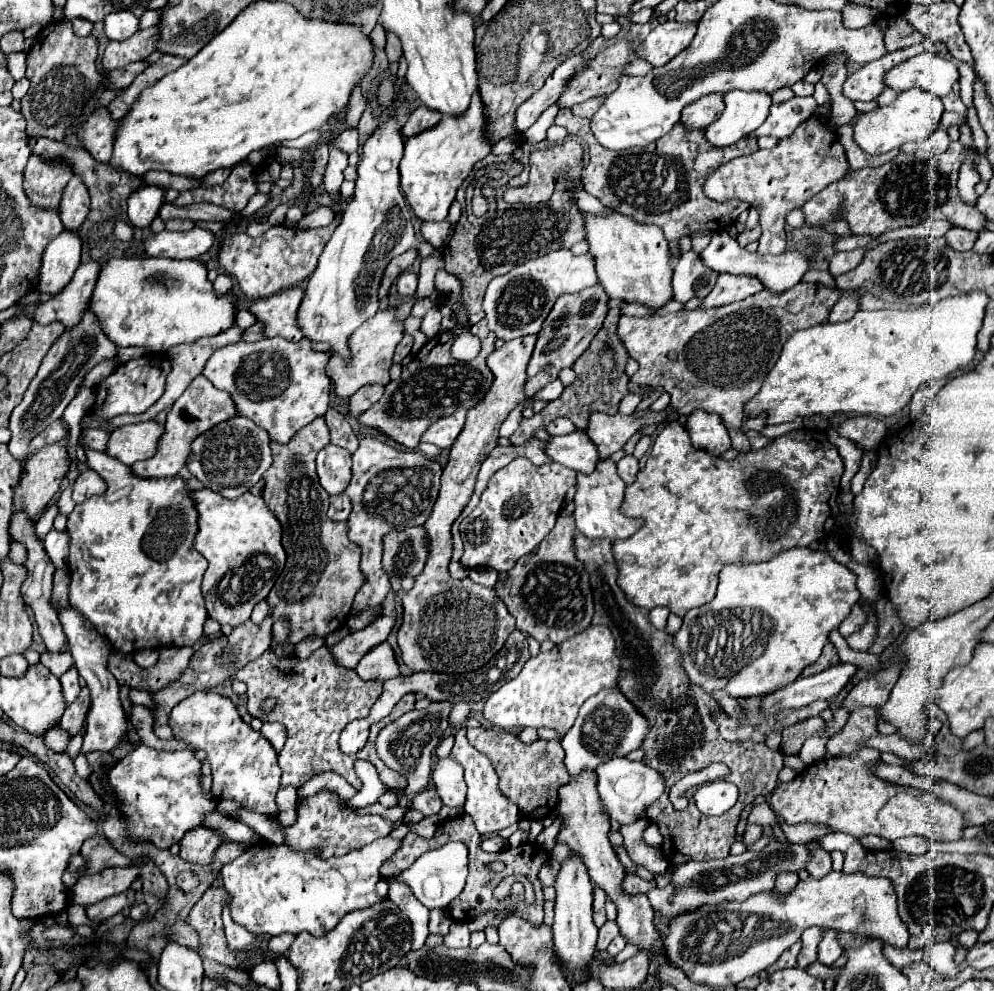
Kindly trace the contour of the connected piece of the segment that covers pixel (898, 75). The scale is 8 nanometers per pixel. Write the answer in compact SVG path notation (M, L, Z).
M929 51L907 59L901 65L889 69L889 73L885 73L885 85L895 91L919 87L937 97L945 97L957 81L957 67L949 59L943 59L939 53Z

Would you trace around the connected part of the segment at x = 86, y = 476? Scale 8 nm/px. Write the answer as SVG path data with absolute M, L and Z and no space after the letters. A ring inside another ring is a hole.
M87 469L77 477L77 481L73 485L73 501L83 503L93 495L105 493L105 489L107 489L107 483L93 469Z

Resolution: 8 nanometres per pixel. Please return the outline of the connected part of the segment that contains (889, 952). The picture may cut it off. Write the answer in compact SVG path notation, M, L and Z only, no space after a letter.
M885 945L885 957L897 969L903 969L905 965L911 965L911 963L919 963L925 959L925 955L927 951L923 949L895 949L891 945Z

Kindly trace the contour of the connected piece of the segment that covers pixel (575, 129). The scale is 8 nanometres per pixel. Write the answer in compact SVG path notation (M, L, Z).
M559 109L555 117L555 125L565 127L571 135L581 135L589 145L589 165L583 169L583 189L597 197L605 207L619 211L623 215L633 217L637 223L653 223L665 231L669 253L673 257L679 257L679 239L685 235L695 235L697 231L723 231L735 225L737 217L747 211L749 203L715 203L705 197L703 183L705 173L703 169L697 169L697 159L705 153L713 157L711 169L727 163L733 157L749 155L757 151L757 137L747 137L745 141L739 141L733 147L717 149L705 141L705 133L701 129L687 131L681 123L677 123L665 137L661 137L657 143L647 147L633 147L625 149L623 153L613 153L611 149L605 149L597 143L589 129L589 119L577 117L571 113L571 109Z

